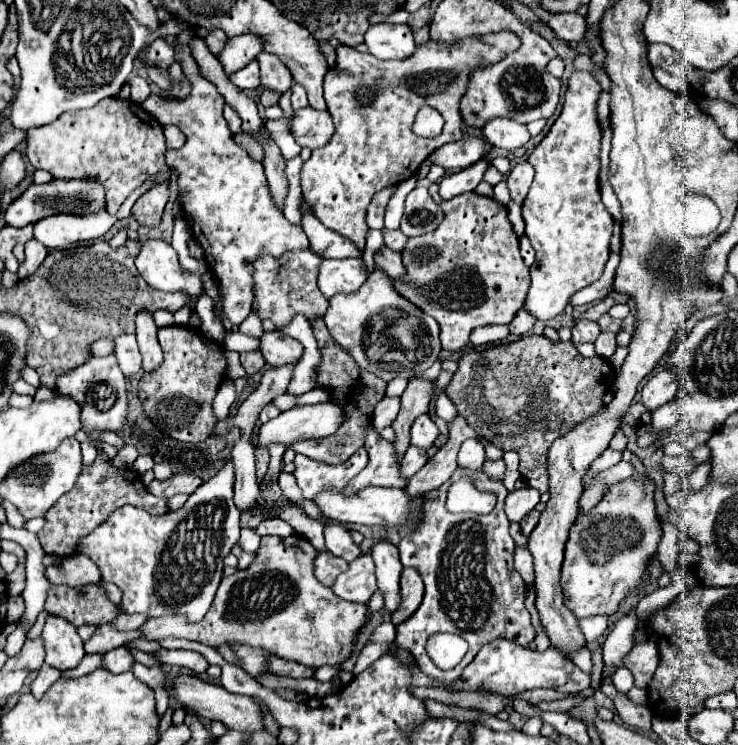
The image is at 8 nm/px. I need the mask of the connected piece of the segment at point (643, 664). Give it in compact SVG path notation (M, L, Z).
M654 643L634 645L623 659L624 667L634 675L634 685L646 689L658 669L658 647Z

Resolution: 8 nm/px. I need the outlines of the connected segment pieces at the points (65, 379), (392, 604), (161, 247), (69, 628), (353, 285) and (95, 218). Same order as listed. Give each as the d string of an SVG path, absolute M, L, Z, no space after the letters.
M114 355L106 357L92 357L88 363L80 365L78 369L72 369L70 373L58 377L58 393L70 395L76 399L82 407L82 423L86 429L108 429L118 431L128 415L128 403L126 403L126 381L124 373L118 367L118 361Z
M380 541L372 549L378 591L384 597L384 609L392 615L400 605L400 571L402 563L398 559L398 549L390 541Z
M146 241L140 255L136 257L138 273L144 281L164 293L186 293L194 299L204 295L204 285L198 275L184 271L178 263L178 255L166 241Z
M48 615L42 639L46 643L46 663L58 671L78 667L78 663L86 655L84 643L74 625L60 617Z
M326 259L318 269L318 289L326 299L336 293L354 293L366 281L362 259Z
M102 211L102 213L96 213L96 215L86 215L86 217L52 215L52 217L46 217L38 223L34 223L34 239L48 249L70 249L74 243L94 241L94 239L106 235L116 223L118 223L118 215L110 215L108 211Z

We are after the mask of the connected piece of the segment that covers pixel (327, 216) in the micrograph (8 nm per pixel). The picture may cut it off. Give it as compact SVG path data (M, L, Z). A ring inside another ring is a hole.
M510 31L468 37L450 47L428 39L418 45L414 57L402 61L382 61L346 45L336 47L338 65L326 73L326 103L336 131L330 143L312 151L312 157L302 167L302 195L312 215L364 251L366 207L372 195L412 177L434 149L462 139L458 105L462 93L466 93L470 73L500 61L500 57L516 51L518 45L520 37ZM422 105L434 107L444 117L442 133L428 141L416 137L410 129Z

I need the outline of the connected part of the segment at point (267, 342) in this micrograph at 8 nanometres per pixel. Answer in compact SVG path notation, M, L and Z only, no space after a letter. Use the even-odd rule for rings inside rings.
M278 331L264 333L260 343L262 343L260 351L262 351L266 363L272 365L272 367L296 365L302 359L302 353L304 353L304 347L296 339L286 337Z

